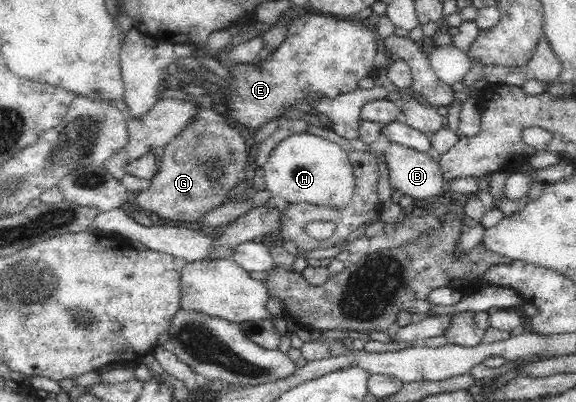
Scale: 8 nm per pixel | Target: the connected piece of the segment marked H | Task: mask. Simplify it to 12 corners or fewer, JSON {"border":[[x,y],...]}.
{"border":[[290,135],[264,178],[289,205],[345,208],[349,154],[330,140]]}

